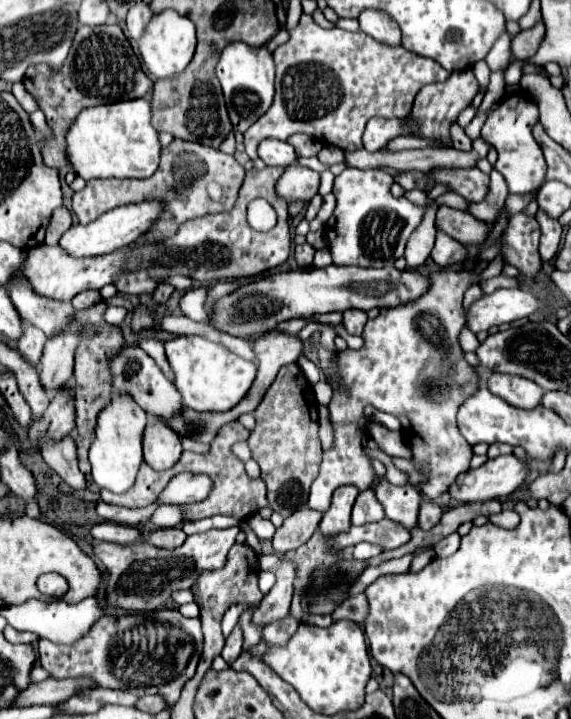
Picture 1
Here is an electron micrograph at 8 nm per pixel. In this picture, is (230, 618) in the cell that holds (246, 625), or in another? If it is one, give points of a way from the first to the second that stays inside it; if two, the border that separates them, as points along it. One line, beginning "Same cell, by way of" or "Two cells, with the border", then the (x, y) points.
Two cells, with the border (238, 625), (239, 618), (247, 610), (252, 611)

